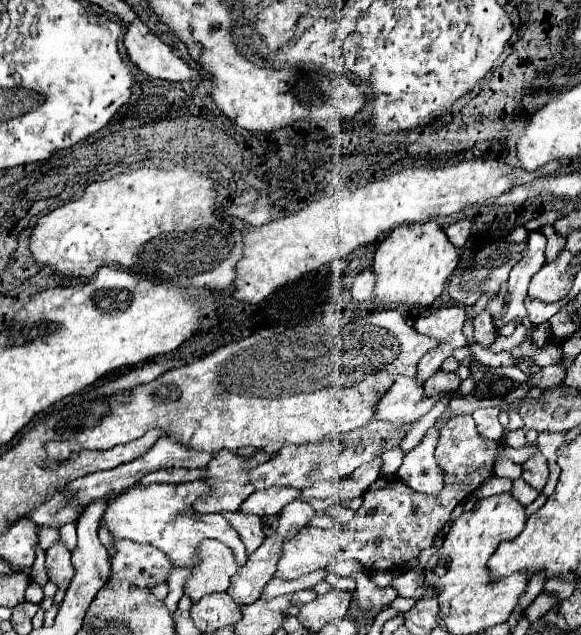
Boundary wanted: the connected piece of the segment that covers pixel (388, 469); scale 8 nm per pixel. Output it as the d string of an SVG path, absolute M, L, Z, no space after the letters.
M401 448L389 450L389 452L385 452L385 454L381 456L381 460L383 460L383 464L381 464L381 470L379 470L379 474L381 474L381 476L393 474L393 472L397 472L397 470L399 470L399 466L401 466L403 452L401 452Z

